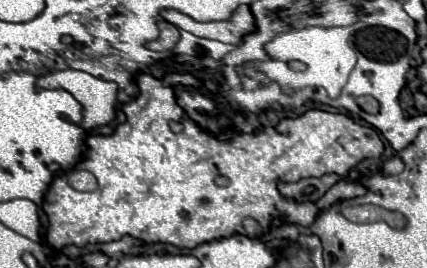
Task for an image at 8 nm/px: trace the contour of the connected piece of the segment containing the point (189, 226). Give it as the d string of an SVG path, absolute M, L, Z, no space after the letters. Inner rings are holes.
M140 73L136 75L138 83L138 97L122 107L126 121L118 125L110 135L90 133L86 143L90 151L86 153L86 159L78 163L78 169L90 171L98 179L98 189L90 193L80 193L72 187L66 187L62 183L62 177L56 177L50 191L44 199L44 211L48 215L50 227L46 233L46 239L54 247L64 245L78 245L84 247L88 243L100 243L100 241L118 241L124 235L132 235L136 239L142 239L146 243L168 243L174 247L194 249L200 243L208 243L220 237L230 237L234 233L242 233L242 219L254 217L264 229L270 229L280 223L280 215L288 214L288 223L310 227L314 223L314 215L320 210L327 209L342 200L359 197L366 193L367 189L362 182L353 184L348 179L350 169L366 159L366 157L380 157L384 153L384 143L378 135L378 131L366 131L362 125L358 125L354 119L350 119L344 113L330 113L322 109L310 109L294 119L284 117L274 127L262 127L254 133L234 133L232 129L224 129L220 135L210 135L206 129L196 125L186 111L176 103L174 87L192 87L202 89L204 83L194 77L192 73L166 73L162 79L156 79L154 75ZM170 123L182 123L184 129L180 133L174 133L170 129ZM335 173L343 177L333 186L332 193L328 195L328 203L303 203L303 208L298 208L295 203L284 198L278 193L278 185L286 181L300 181L306 177L322 177L322 175ZM216 177L226 177L228 185L216 185Z

